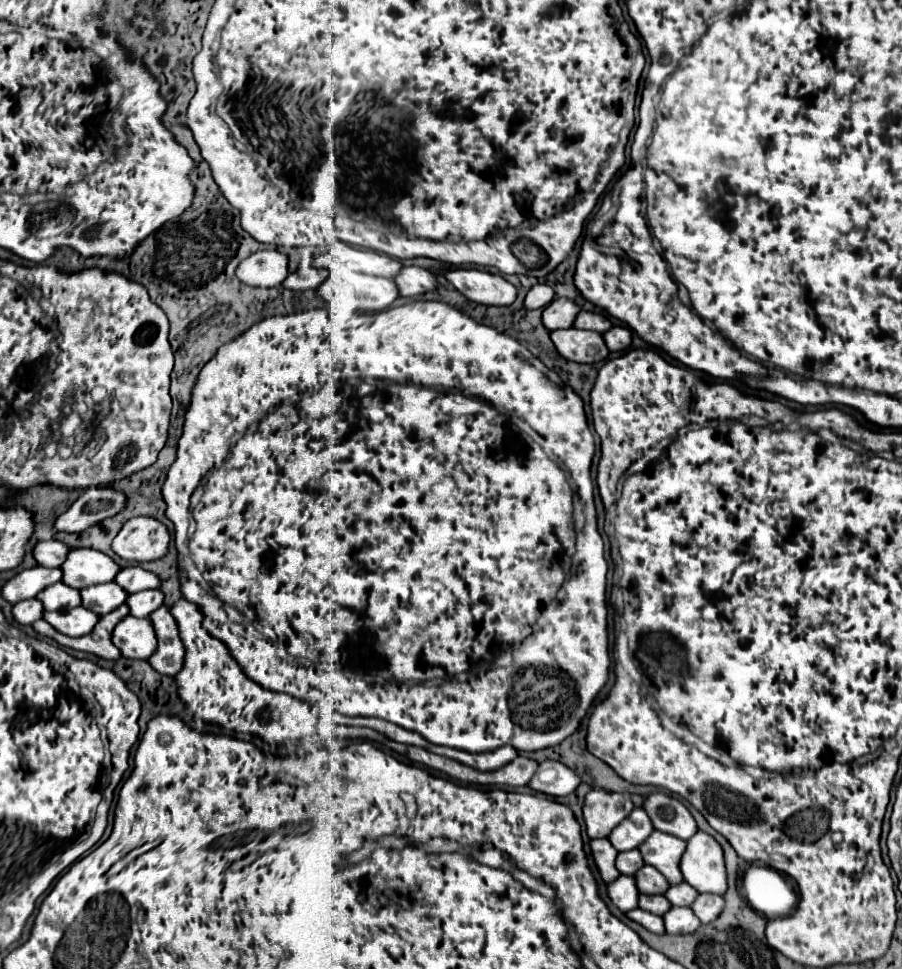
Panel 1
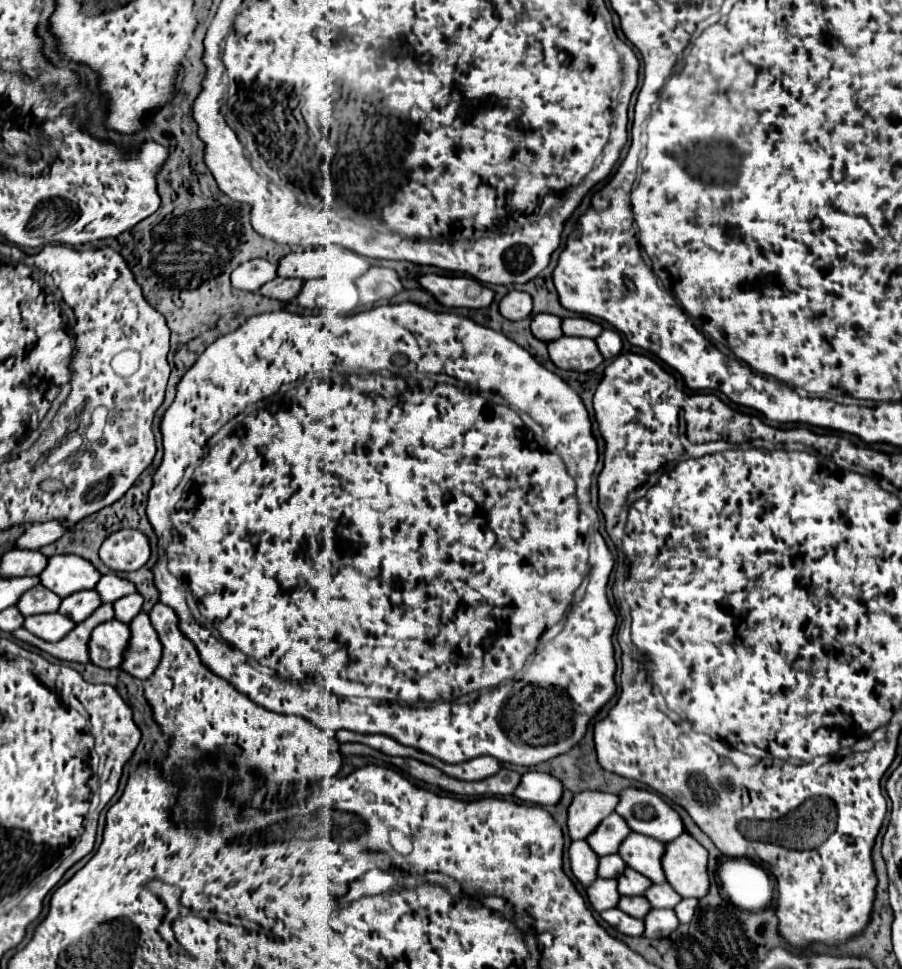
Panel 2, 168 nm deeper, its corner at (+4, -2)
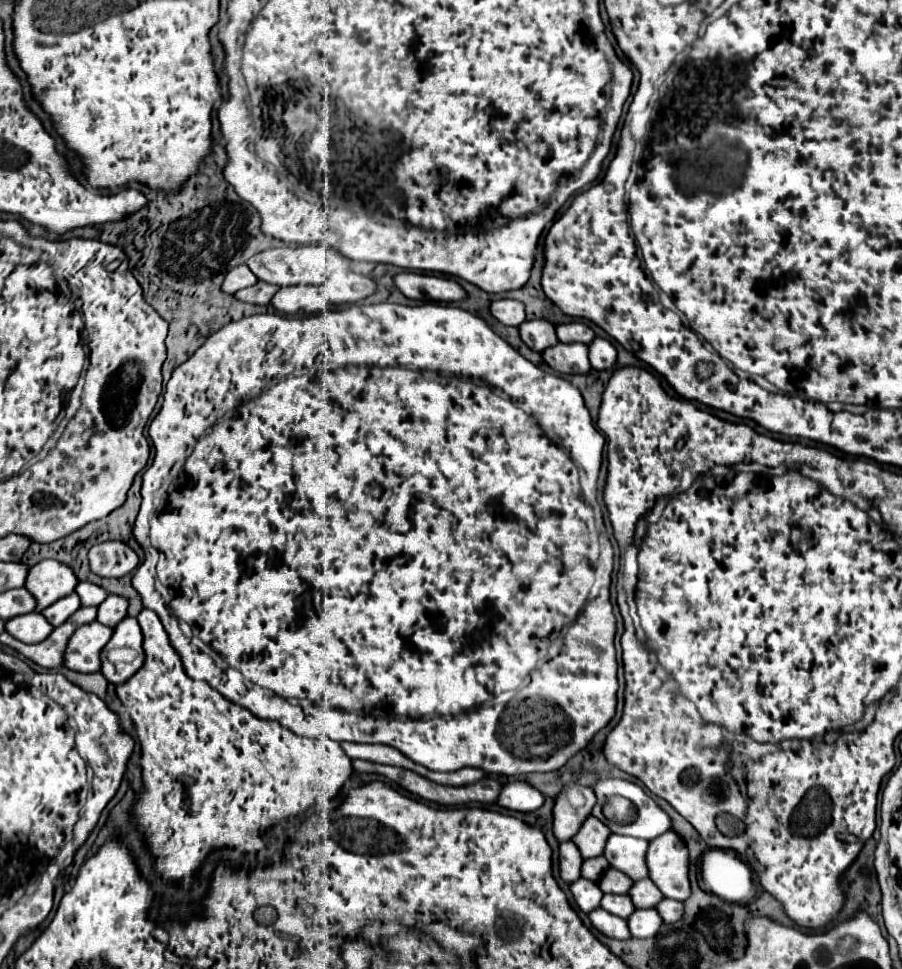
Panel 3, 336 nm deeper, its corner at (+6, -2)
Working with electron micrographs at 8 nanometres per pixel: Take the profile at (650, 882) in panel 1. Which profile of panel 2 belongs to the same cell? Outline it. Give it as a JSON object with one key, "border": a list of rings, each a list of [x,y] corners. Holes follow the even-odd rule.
{"border":[[[624,869],[616,877],[616,881],[618,881],[620,895],[642,895],[642,891],[646,891],[646,887],[650,887],[650,879],[634,873],[632,869]]]}

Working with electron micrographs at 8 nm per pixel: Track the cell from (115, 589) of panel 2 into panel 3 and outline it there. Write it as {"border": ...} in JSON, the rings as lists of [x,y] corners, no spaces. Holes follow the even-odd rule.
{"border":[[[86,581],[76,587],[76,593],[80,595],[84,607],[90,607],[90,605],[98,607],[108,597],[108,591],[104,587],[100,587],[96,583],[86,583]]]}

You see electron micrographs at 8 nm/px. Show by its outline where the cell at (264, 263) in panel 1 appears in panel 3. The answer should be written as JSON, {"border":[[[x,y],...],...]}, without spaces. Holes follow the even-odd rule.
{"border":[[[238,265],[238,267],[234,267],[228,275],[226,275],[226,279],[224,279],[224,283],[222,283],[222,289],[226,291],[226,293],[236,293],[236,291],[240,291],[240,289],[244,289],[244,287],[252,287],[254,283],[256,283],[258,279],[256,279],[256,275],[252,275],[252,271],[250,271],[250,267],[248,265]]]}

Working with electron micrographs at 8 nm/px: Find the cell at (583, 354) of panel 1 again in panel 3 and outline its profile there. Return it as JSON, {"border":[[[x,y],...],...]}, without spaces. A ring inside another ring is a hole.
{"border":[[[558,343],[542,353],[544,361],[558,373],[588,373],[588,345],[584,343]]]}

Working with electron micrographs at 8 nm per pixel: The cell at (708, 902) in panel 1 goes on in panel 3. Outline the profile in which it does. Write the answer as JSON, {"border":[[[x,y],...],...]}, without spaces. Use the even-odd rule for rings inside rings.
{"border":[[[674,899],[660,901],[656,905],[656,909],[660,911],[660,917],[664,919],[664,923],[676,923],[676,919],[680,919],[680,915],[684,915],[684,903],[674,901]]]}

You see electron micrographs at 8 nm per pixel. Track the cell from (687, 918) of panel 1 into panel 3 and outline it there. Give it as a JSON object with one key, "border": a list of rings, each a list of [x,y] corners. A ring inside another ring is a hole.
{"border":[[[640,909],[640,911],[634,911],[634,913],[628,917],[630,933],[632,933],[632,937],[636,937],[636,939],[654,937],[656,931],[660,931],[662,923],[664,923],[664,921],[662,921],[662,917],[658,915],[656,909]]]}

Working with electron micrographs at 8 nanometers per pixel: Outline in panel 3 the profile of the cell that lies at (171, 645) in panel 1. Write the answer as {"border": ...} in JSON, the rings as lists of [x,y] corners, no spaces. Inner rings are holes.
{"border":[[[136,617],[122,619],[102,651],[102,675],[112,683],[126,683],[142,665],[142,631]]]}

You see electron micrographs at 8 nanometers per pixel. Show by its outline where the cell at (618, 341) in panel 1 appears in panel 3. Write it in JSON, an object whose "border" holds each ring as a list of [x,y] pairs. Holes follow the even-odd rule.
{"border":[[[596,337],[590,343],[590,365],[592,369],[610,369],[616,363],[616,349],[608,339]]]}

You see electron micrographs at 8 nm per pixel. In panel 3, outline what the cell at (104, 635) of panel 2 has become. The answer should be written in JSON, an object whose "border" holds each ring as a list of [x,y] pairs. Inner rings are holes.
{"border":[[[98,621],[82,625],[78,631],[74,631],[74,635],[68,643],[64,665],[68,669],[80,671],[80,673],[100,671],[100,667],[102,667],[100,653],[104,649],[104,645],[110,641],[110,635],[112,635],[112,629],[104,627]]]}

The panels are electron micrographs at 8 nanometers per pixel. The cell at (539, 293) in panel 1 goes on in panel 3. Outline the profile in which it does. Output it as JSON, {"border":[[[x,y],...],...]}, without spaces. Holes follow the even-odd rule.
{"border":[[[498,299],[492,303],[492,315],[504,325],[522,325],[524,323],[524,303],[516,299]]]}

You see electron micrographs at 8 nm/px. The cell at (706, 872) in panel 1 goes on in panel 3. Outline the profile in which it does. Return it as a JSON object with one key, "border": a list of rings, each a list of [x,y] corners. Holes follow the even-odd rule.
{"border":[[[668,831],[650,841],[646,863],[650,869],[650,879],[664,893],[664,897],[684,901],[692,895],[688,879],[690,853],[680,835]]]}

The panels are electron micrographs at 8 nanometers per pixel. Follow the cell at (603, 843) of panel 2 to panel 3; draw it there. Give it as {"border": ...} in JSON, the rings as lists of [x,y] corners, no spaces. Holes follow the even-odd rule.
{"border":[[[588,817],[576,833],[574,843],[584,855],[584,859],[590,859],[604,853],[604,839],[608,839],[608,835],[612,835],[612,831],[608,831],[608,827],[600,819]]]}

